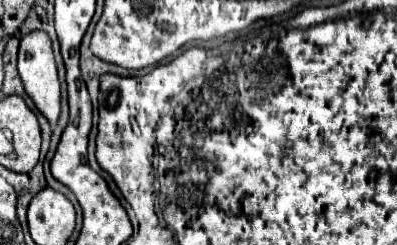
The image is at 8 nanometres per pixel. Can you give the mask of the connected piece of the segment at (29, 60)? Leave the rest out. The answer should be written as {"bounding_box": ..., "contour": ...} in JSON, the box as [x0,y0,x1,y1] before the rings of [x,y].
{"bounding_box":[19,32,59,126],"contour":[[[29,32],[29,36],[21,38],[19,46],[19,76],[25,84],[27,94],[33,98],[35,106],[47,116],[51,126],[57,124],[59,118],[59,78],[57,78],[57,66],[53,58],[53,48],[51,48],[51,38],[47,32]]]}

